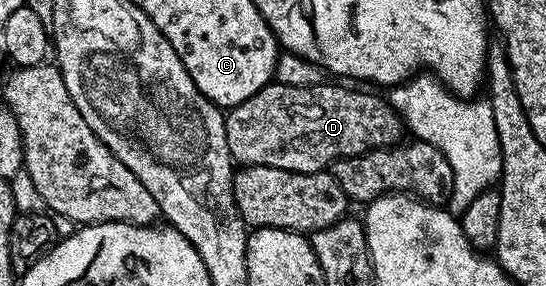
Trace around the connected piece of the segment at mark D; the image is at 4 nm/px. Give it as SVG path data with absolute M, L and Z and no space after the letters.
M270 82L263 90L251 94L247 102L225 112L227 146L234 161L241 166L254 164L275 166L279 170L292 172L324 172L336 160L358 156L376 148L394 147L402 139L403 121L393 105L388 99L381 97L380 100L373 93L376 91L356 92L353 88L356 87L341 82L326 82L315 86L283 86Z

